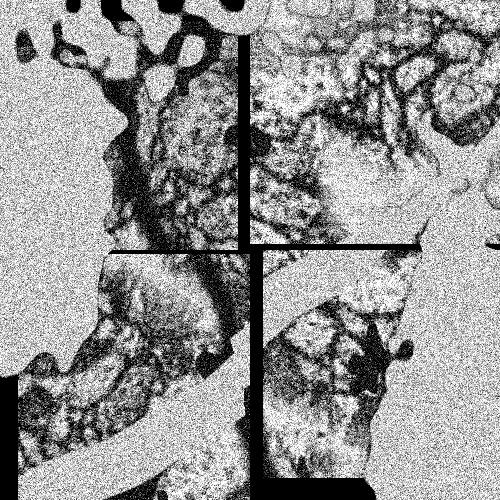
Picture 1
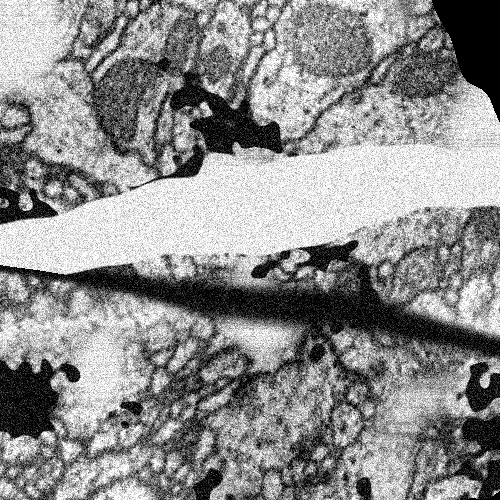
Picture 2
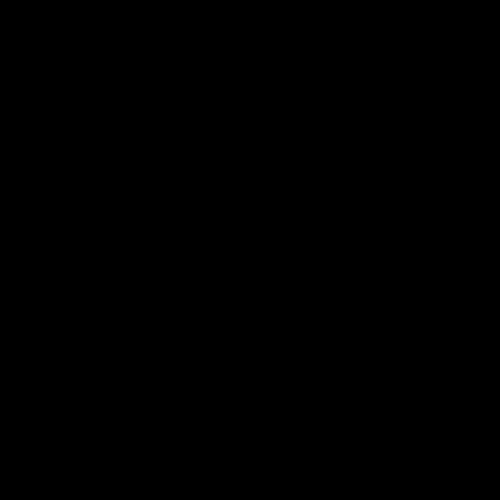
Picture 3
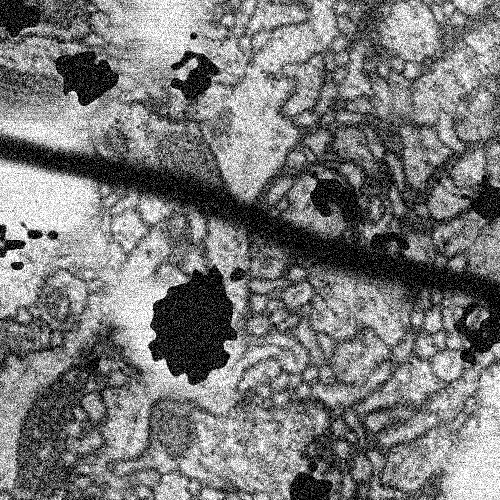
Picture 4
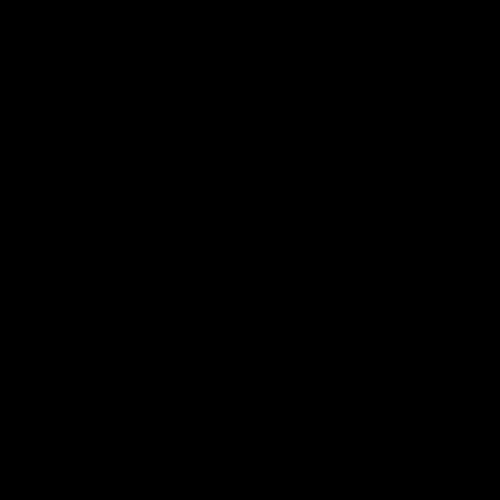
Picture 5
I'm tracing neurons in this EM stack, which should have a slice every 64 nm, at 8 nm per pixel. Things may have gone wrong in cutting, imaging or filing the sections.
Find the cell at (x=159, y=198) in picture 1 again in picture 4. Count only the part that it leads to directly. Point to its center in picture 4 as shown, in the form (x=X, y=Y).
(x=298, y=295)

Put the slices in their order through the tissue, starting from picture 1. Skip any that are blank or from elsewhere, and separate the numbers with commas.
1, 2, 4

